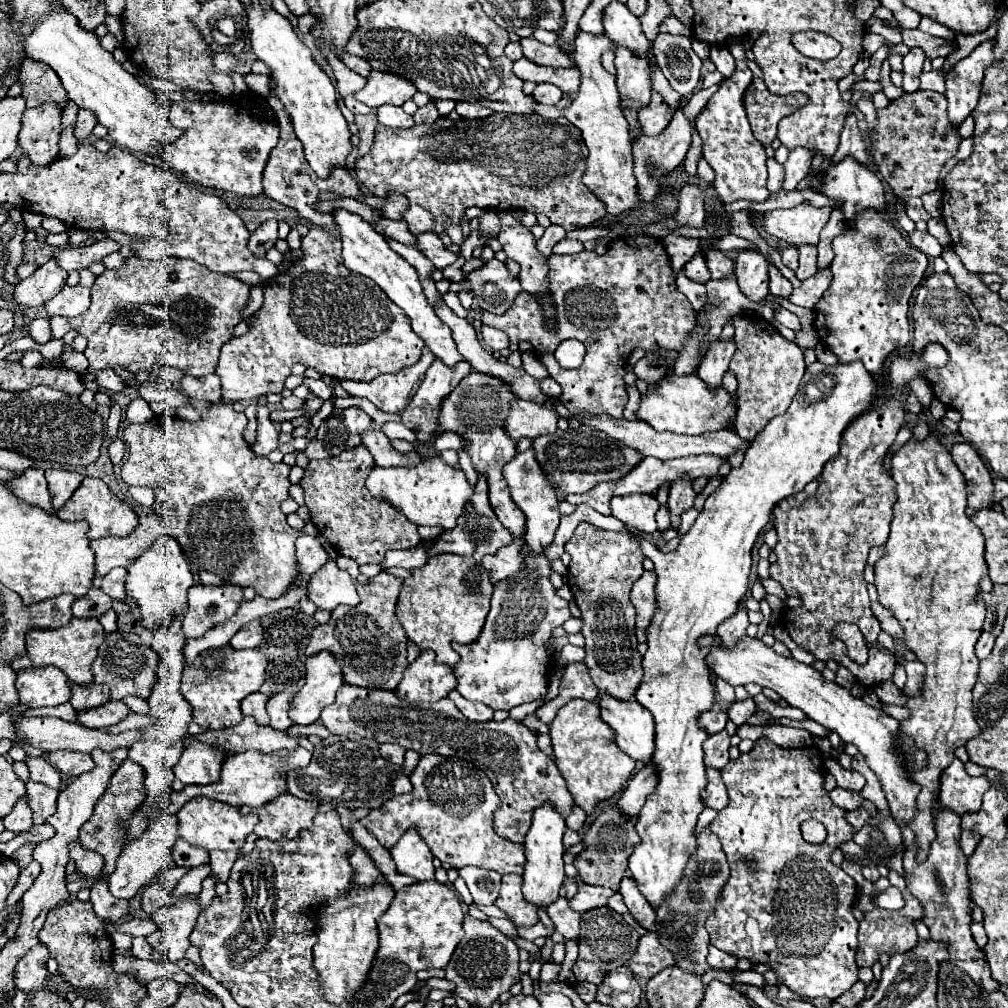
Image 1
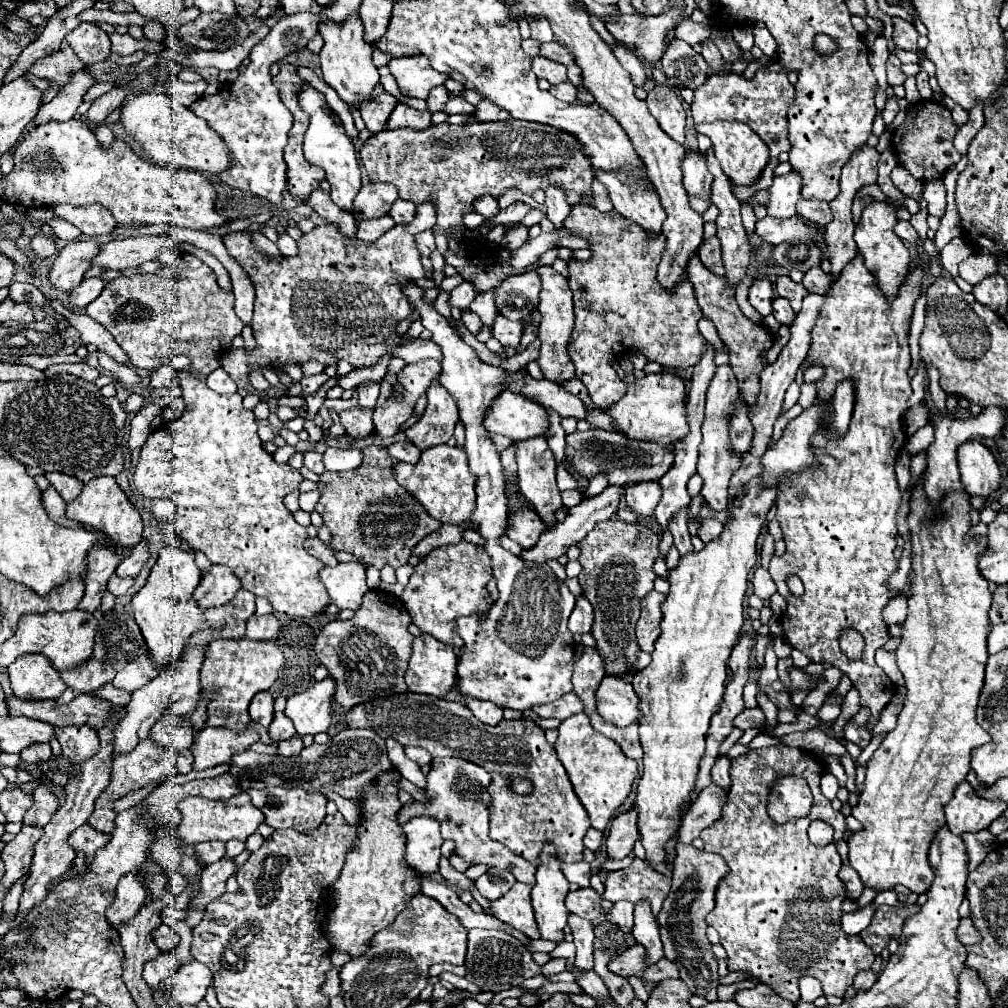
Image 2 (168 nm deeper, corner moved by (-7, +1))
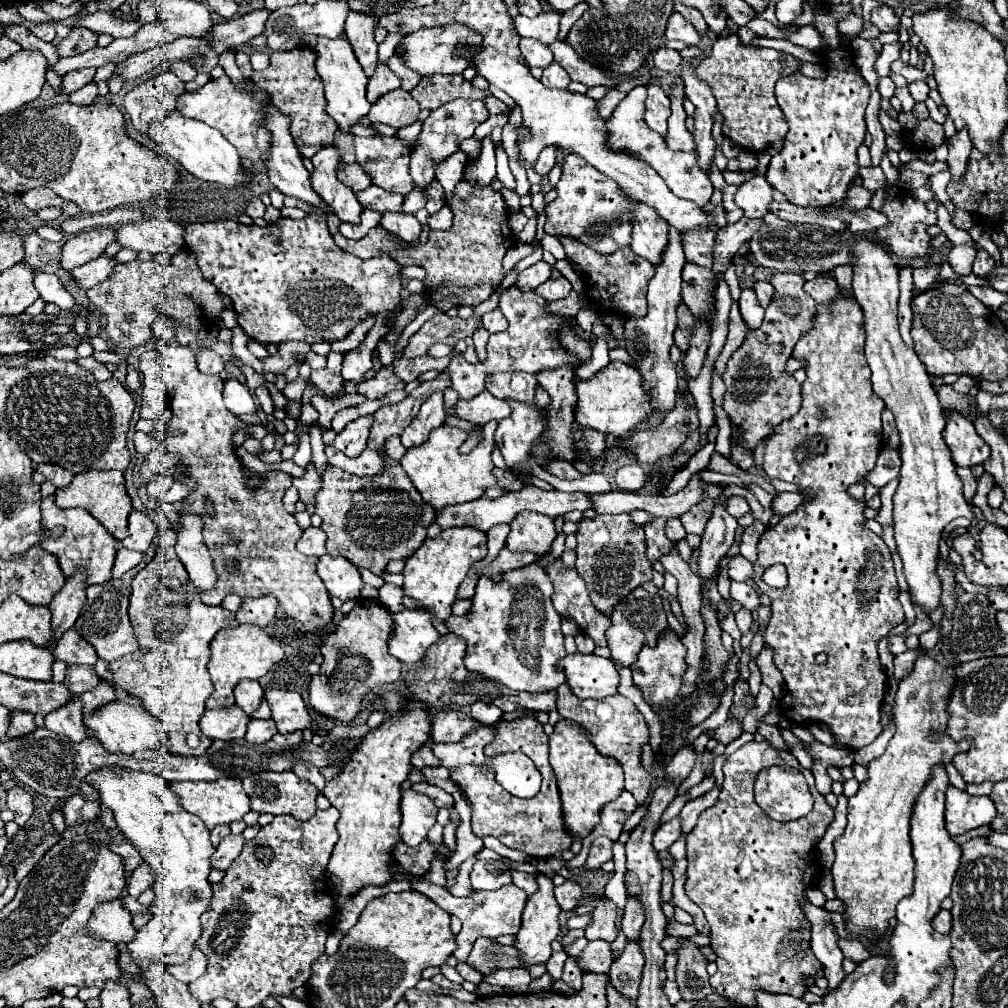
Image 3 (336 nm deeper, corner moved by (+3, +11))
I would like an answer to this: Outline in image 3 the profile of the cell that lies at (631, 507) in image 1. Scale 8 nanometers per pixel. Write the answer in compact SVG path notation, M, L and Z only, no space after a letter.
M639 464L623 466L615 474L615 484L623 492L639 492L645 486L645 480L647 480L645 468Z

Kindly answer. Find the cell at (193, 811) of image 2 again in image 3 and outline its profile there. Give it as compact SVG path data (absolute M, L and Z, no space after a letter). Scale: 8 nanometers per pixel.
M221 778L217 782L175 782L171 790L177 794L179 804L191 812L197 814L205 826L211 830L219 824L229 824L235 820L241 820L251 808L249 808L249 798L241 786L241 780L231 780L231 778Z

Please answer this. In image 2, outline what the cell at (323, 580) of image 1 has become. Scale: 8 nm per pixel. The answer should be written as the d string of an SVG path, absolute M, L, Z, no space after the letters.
M347 562L333 568L323 568L321 582L331 596L331 604L349 610L357 610L365 592L369 590L365 584L365 568L361 562Z

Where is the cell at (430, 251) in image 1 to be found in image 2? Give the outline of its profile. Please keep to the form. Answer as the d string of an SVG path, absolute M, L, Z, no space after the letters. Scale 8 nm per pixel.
M425 230L421 234L415 236L415 242L417 242L417 248L421 254L429 256L433 250L435 250L435 238L433 238L433 232L431 230Z

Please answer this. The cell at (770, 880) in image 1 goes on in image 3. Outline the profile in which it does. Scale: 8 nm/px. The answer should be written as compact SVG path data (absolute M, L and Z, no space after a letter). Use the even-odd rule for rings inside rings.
M749 742L733 752L723 766L725 782L715 806L699 814L699 820L691 834L687 834L687 896L703 910L711 926L711 948L717 954L717 972L709 978L713 990L739 1006L755 1006L755 990L761 988L773 994L791 994L801 998L807 988L803 978L807 974L817 974L823 964L815 958L811 950L811 928L799 906L801 898L807 898L807 888L819 880L821 864L817 860L817 842L823 838L827 826L835 818L835 810L825 802L825 798L815 790L811 770L801 768L797 758L789 752L777 750L771 742ZM783 764L803 770L803 776L813 794L813 810L795 822L775 822L763 816L761 808L753 800L755 774L759 770Z

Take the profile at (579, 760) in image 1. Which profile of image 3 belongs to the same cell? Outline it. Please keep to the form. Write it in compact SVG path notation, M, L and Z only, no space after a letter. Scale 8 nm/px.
M561 718L553 730L555 732L549 736L549 762L557 776L567 830L573 836L585 838L599 822L601 808L607 802L619 798L619 794L623 792L623 768L619 766L619 762L603 758L603 754L599 754L595 746L591 746L591 740L587 738L583 726L575 726L575 722Z

